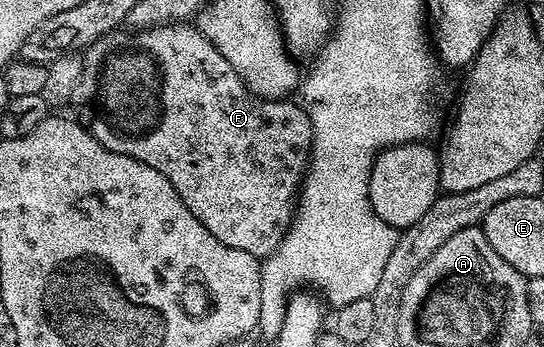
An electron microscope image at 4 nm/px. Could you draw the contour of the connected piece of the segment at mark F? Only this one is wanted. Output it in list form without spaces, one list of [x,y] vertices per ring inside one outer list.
[[[187,22],[165,24],[157,28],[144,28],[130,33],[132,36],[123,36],[120,40],[112,39],[110,42],[92,44],[82,53],[83,69],[81,82],[77,82],[77,90],[73,90],[70,107],[75,108],[74,115],[80,124],[109,150],[117,154],[125,154],[129,158],[137,158],[137,162],[145,162],[145,166],[153,166],[181,194],[181,202],[189,206],[192,214],[217,238],[217,242],[225,242],[225,246],[233,246],[233,250],[245,250],[245,254],[253,254],[260,258],[273,255],[285,234],[291,229],[291,221],[297,207],[297,197],[301,191],[303,177],[311,158],[311,139],[315,137],[311,129],[311,120],[306,111],[298,103],[290,104],[290,99],[266,100],[263,96],[256,96],[250,92],[247,83],[225,62],[225,58],[199,33],[198,27]]]

